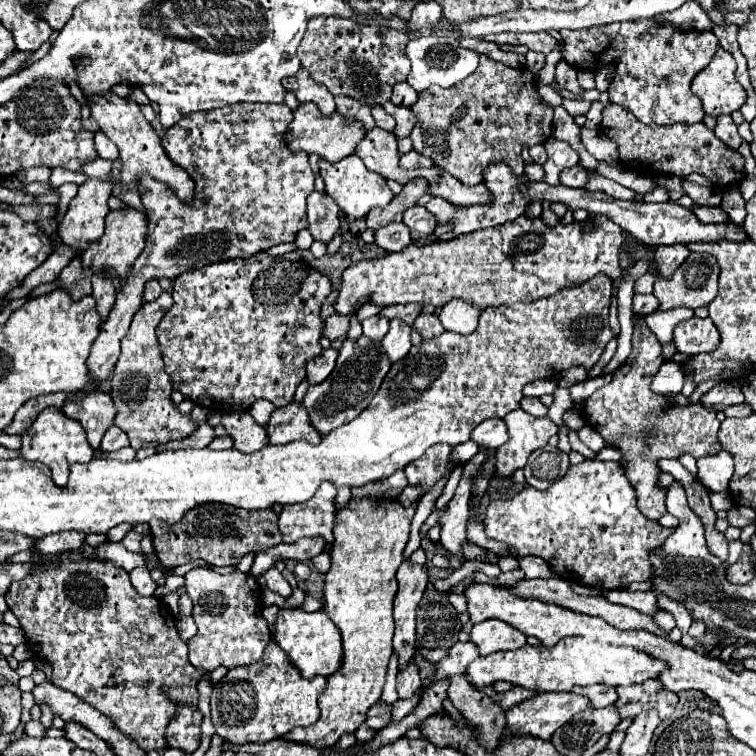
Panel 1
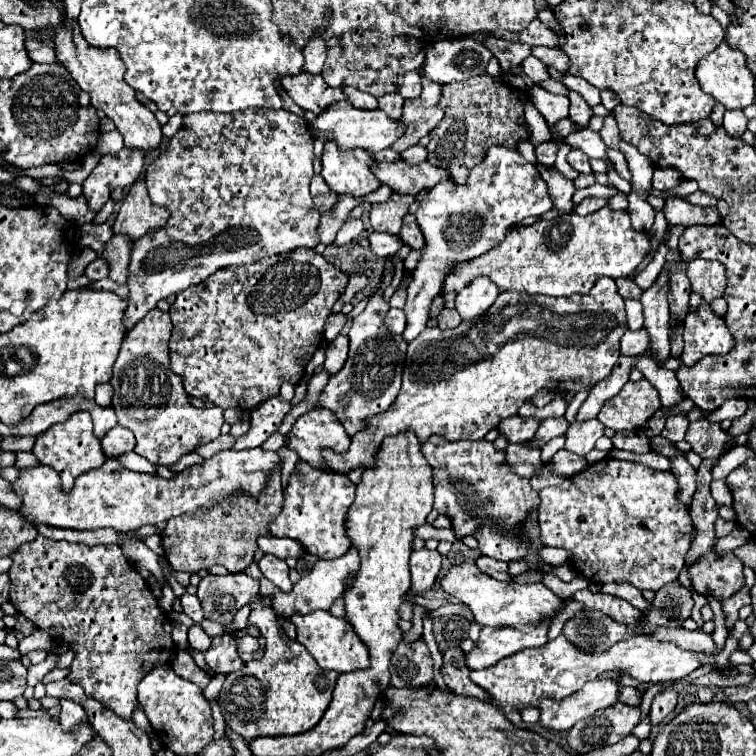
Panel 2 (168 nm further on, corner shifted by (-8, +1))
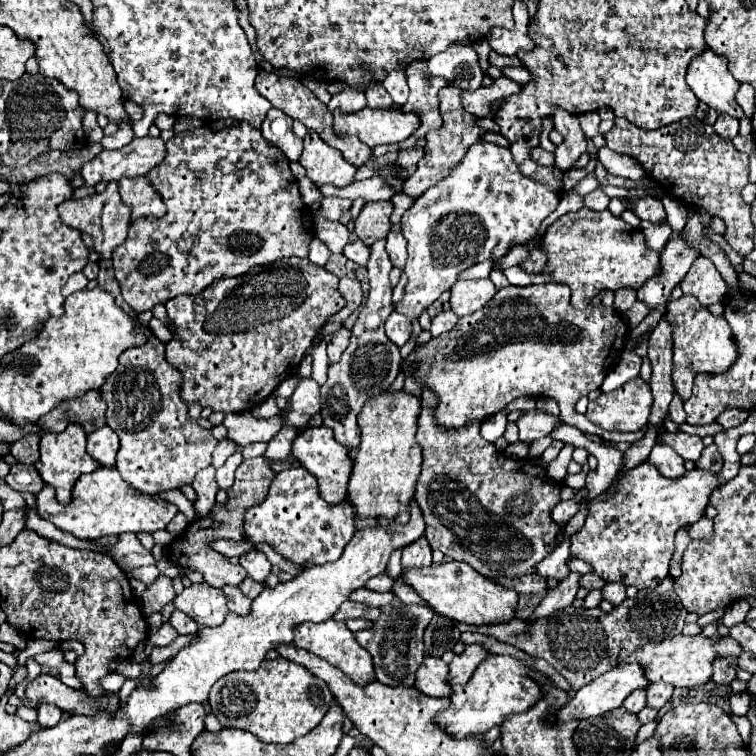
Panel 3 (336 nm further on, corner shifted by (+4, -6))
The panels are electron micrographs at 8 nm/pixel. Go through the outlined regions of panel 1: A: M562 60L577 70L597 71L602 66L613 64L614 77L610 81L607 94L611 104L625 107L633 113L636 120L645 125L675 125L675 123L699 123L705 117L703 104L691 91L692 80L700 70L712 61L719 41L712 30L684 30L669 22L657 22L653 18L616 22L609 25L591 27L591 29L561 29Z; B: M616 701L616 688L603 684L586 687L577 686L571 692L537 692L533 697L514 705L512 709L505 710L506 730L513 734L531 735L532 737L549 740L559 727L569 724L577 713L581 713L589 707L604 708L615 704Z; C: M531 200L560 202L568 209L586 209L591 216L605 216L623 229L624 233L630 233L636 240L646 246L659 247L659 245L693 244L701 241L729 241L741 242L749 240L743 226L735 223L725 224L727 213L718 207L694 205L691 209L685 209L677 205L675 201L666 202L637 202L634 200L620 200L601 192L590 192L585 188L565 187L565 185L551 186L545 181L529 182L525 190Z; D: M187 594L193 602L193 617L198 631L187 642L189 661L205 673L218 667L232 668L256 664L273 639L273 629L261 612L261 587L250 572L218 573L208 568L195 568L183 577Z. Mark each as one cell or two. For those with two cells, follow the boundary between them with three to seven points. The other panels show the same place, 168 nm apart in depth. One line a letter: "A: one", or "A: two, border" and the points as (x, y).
A: one
B: two, border (571, 692), (583, 694), (589, 700), (590, 706)
C: two, border (690, 210), (700, 221), (705, 223), (723, 223)
D: one

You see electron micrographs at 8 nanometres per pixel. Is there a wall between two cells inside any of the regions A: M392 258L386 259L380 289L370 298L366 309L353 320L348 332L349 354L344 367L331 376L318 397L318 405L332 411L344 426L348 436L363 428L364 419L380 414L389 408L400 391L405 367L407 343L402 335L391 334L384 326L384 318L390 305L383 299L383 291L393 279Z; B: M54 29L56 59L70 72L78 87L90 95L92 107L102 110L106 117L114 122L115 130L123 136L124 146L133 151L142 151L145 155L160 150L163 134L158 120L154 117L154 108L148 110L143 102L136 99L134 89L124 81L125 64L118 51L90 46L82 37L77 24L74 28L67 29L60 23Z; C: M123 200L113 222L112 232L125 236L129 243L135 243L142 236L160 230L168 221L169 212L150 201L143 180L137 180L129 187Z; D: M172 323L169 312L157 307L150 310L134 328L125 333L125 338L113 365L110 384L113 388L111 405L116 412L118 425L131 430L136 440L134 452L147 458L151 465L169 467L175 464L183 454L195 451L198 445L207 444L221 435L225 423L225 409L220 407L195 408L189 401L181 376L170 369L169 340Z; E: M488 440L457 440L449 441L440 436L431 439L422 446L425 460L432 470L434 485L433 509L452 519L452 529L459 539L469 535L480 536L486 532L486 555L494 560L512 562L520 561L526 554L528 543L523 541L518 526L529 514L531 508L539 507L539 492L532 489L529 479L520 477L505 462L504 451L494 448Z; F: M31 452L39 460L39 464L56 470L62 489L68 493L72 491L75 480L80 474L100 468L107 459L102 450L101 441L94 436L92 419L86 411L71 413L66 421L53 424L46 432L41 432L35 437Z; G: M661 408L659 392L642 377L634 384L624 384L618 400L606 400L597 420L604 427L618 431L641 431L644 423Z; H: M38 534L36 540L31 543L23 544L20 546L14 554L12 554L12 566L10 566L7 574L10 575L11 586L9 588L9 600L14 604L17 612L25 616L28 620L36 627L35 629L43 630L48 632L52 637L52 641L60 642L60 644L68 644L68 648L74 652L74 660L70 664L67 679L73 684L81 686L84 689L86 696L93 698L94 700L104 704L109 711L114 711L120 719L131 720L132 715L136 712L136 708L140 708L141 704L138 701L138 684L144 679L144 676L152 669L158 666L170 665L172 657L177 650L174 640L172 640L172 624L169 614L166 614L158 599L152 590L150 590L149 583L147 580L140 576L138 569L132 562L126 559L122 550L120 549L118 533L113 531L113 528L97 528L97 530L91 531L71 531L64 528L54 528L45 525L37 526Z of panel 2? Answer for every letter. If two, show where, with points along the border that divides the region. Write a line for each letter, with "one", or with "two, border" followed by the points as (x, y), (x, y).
A: one
B: one
C: one
D: one
E: one
F: one
G: one
H: two, border (39, 535), (49, 539), (74, 541), (90, 546), (99, 543), (116, 543), (118, 545)

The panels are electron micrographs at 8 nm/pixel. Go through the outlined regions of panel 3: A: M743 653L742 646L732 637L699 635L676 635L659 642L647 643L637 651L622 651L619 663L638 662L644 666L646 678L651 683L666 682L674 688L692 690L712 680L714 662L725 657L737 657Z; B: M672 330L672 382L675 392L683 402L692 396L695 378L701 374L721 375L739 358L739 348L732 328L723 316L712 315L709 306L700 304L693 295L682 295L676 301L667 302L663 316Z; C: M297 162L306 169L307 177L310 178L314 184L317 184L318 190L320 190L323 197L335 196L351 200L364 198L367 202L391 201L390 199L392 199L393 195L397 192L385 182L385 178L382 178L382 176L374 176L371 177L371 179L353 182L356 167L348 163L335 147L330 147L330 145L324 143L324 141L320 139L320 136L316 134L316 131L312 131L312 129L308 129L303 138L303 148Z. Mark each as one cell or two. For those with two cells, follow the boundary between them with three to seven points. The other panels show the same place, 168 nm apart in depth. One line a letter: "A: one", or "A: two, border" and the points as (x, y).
A: one
B: one
C: two, border (352, 183), (344, 186), (335, 186), (330, 182), (317, 184)

